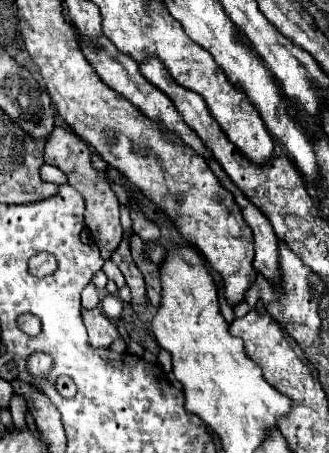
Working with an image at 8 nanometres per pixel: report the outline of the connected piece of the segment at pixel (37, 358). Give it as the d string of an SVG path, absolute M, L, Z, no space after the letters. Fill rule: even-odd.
M35 352L27 359L27 370L32 377L46 378L53 366L52 358L44 353Z

